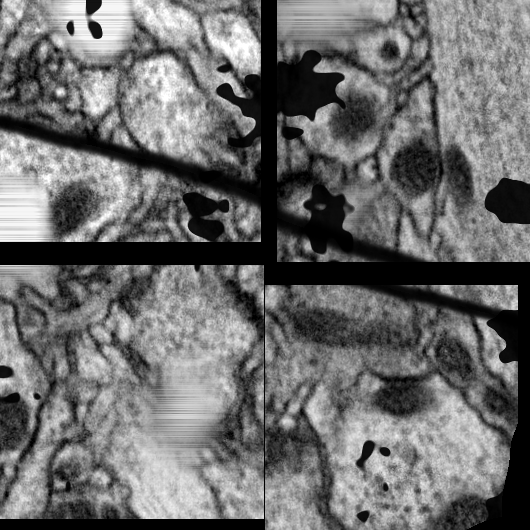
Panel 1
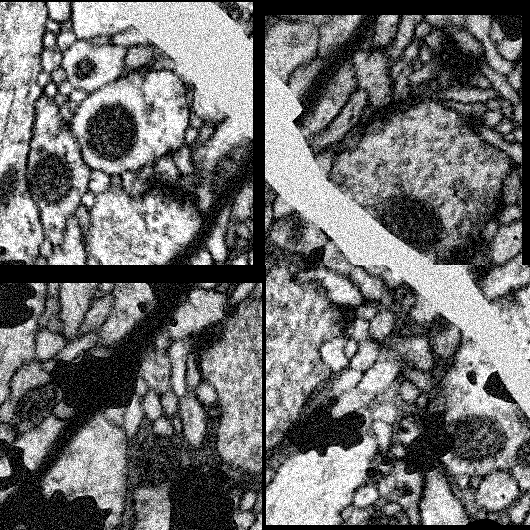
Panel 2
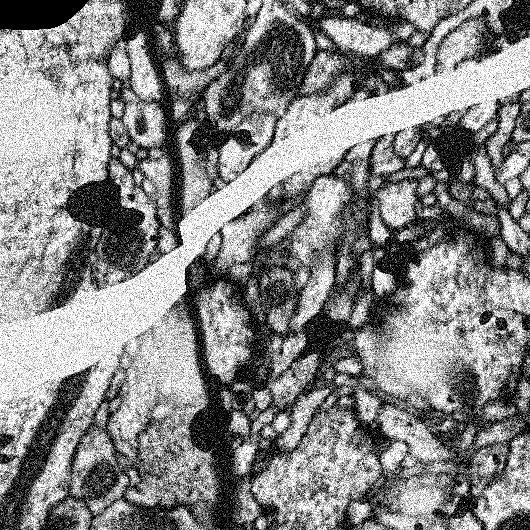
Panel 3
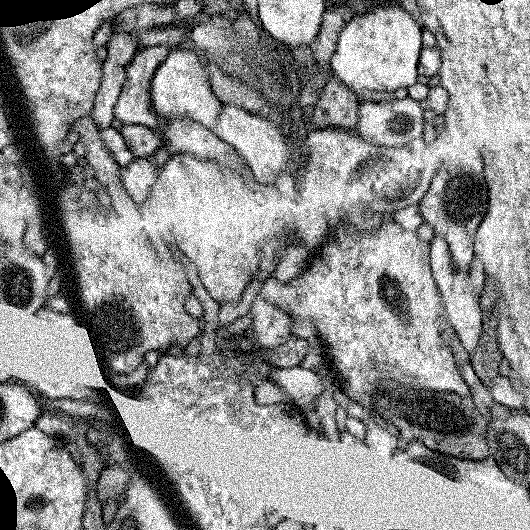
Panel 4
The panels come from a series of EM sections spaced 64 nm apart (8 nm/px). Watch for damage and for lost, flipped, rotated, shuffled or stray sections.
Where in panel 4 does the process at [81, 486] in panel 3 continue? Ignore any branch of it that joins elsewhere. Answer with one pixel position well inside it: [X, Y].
[514, 442]

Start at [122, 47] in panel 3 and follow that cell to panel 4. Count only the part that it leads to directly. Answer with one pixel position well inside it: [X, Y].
[429, 65]

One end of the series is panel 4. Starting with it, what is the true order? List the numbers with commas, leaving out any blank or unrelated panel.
4, 2, 1, 3

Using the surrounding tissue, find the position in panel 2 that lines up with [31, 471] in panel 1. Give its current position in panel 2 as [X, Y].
[438, 485]

